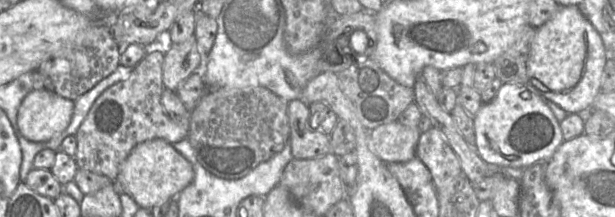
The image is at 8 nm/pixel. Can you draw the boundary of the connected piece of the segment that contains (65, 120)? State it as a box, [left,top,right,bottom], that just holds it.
[17,89,74,143]

